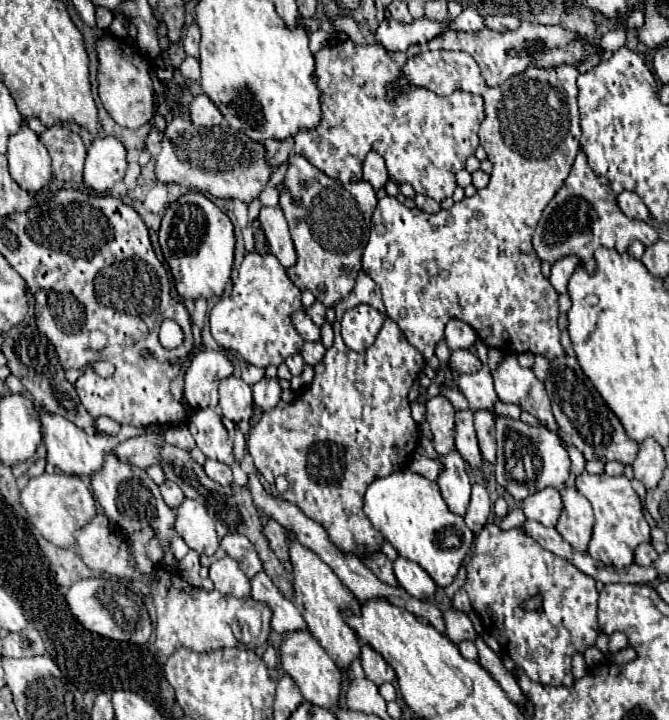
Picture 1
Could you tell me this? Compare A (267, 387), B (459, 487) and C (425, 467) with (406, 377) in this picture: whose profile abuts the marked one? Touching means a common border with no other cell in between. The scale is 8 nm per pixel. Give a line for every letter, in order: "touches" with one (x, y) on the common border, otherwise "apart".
A: touches (272, 409)
B: touches (417, 444)
C: touches (409, 458)

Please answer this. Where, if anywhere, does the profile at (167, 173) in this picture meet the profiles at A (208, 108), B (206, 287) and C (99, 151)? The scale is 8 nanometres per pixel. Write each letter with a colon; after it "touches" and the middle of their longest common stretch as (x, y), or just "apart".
A: touches (202, 125)
B: touches (198, 191)
C: apart

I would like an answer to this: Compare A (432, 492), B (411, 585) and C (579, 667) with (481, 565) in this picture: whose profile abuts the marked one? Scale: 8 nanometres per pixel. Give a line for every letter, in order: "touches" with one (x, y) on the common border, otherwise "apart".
A: touches (471, 550)
B: apart
C: touches (571, 664)

